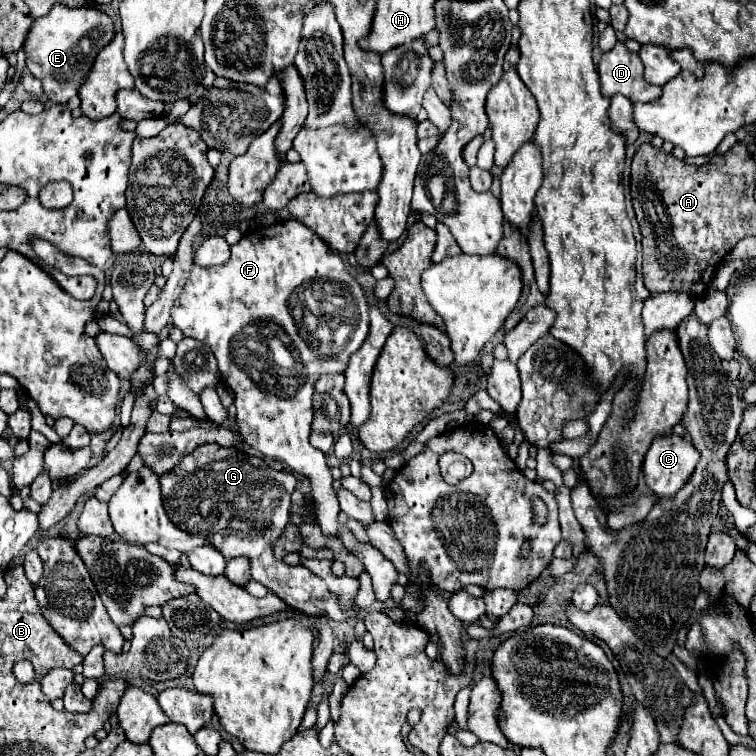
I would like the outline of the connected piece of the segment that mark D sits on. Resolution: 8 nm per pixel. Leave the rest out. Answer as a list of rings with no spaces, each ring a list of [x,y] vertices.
[[[624,42],[602,54],[598,62],[598,74],[602,84],[602,94],[612,98],[614,94],[624,94],[630,102],[654,102],[660,94],[660,86],[650,86],[642,78],[642,62],[638,54],[630,52]]]

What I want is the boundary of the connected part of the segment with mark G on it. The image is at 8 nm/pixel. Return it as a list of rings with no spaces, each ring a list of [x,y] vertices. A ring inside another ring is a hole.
[[[198,446],[170,472],[162,474],[160,486],[166,514],[180,530],[210,540],[226,560],[246,556],[252,578],[270,588],[294,610],[312,616],[324,614],[336,622],[358,616],[358,608],[342,612],[336,598],[328,592],[324,580],[312,574],[308,568],[290,568],[274,558],[272,544],[282,536],[288,524],[290,496],[296,488],[296,478],[292,472],[272,470],[266,466],[264,458],[244,454],[238,448],[226,450],[222,446]],[[232,524],[236,524],[236,528]]]

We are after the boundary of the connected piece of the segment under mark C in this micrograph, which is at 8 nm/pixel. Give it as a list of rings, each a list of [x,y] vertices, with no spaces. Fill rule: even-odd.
[[[656,436],[644,458],[644,478],[658,498],[672,498],[698,464],[698,452],[680,436]]]

